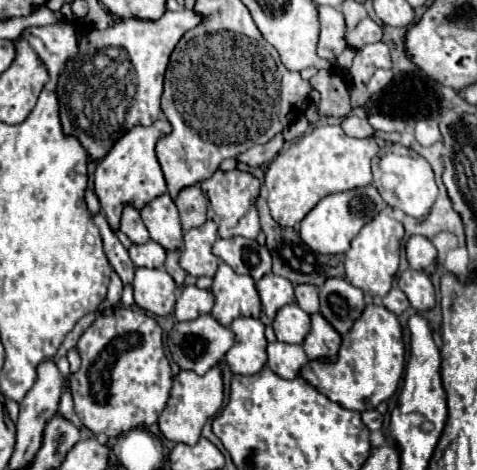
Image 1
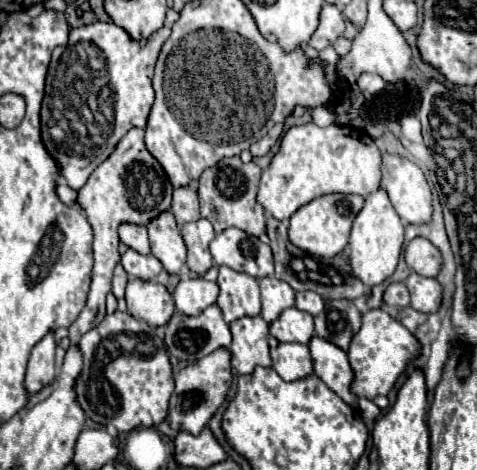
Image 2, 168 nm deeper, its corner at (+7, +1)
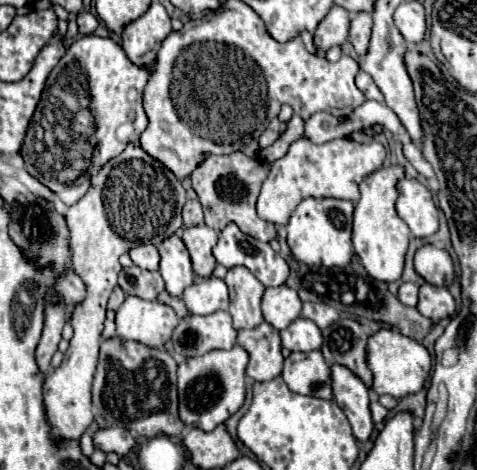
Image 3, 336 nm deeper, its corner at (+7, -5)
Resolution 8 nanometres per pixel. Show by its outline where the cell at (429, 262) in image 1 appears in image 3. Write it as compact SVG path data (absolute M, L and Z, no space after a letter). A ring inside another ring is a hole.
M424 244L422 248L418 248L414 256L414 268L426 282L434 286L450 286L456 278L450 254L432 244Z

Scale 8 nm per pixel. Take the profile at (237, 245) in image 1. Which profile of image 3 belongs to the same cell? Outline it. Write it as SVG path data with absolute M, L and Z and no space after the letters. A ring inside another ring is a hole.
M234 222L220 232L214 258L226 268L246 266L264 286L282 286L290 274L286 260L270 244L246 236Z

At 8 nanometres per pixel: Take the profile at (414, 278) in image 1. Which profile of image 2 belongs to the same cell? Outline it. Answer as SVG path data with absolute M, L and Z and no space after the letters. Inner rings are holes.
M412 272L406 278L406 286L410 292L410 306L418 312L436 312L442 300L442 288L436 278L424 278Z

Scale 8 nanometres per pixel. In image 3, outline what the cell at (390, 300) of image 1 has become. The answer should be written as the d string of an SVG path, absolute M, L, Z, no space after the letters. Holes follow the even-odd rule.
M412 282L402 284L398 290L398 298L406 306L416 306L418 304L418 284L412 284Z

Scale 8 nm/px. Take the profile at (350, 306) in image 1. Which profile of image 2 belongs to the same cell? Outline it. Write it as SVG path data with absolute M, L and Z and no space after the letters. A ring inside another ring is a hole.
M326 300L324 310L314 316L316 334L336 344L342 350L348 350L352 334L360 328L360 312L352 300Z

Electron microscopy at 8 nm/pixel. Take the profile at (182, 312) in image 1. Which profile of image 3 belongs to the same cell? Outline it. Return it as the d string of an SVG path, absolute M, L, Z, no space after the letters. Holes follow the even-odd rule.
M214 276L194 282L190 288L184 290L182 300L186 302L190 314L202 314L202 316L218 310L228 310L230 304L226 282Z

